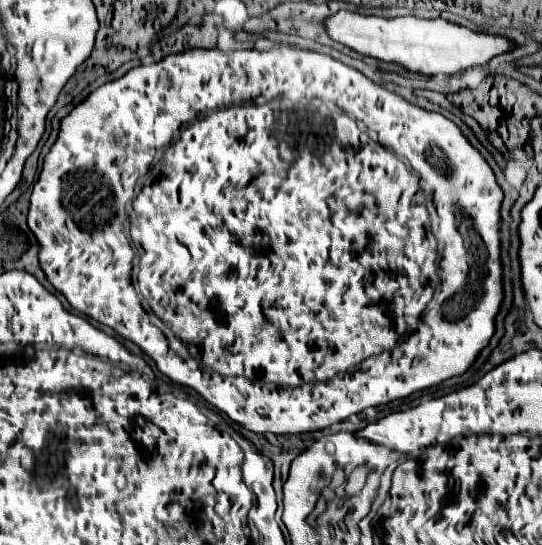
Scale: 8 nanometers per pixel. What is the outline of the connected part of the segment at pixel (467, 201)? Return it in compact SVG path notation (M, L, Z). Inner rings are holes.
M277 46L269 50L251 48L251 50L229 50L229 52L223 52L219 48L191 48L177 54L169 54L155 64L131 68L119 80L107 82L97 90L93 90L81 104L77 104L61 120L59 136L43 160L43 170L31 192L27 226L39 243L41 270L45 272L53 288L61 292L77 312L97 320L99 324L113 328L119 336L137 344L147 356L155 360L157 368L167 378L197 390L211 406L225 412L233 422L241 424L243 428L255 434L267 434L267 432L303 434L303 432L325 430L331 424L347 420L351 414L363 412L365 408L381 406L399 398L407 398L413 392L439 386L441 382L453 376L461 376L471 368L471 364L477 360L481 350L489 344L491 336L495 334L495 316L499 314L499 308L503 302L503 264L501 264L501 240L499 240L501 202L503 202L503 190L497 184L491 166L481 156L481 152L471 146L471 142L455 122L447 120L437 112L427 112L407 102L403 96L383 88L381 84L375 84L363 72L331 58L329 54L303 50L297 46ZM325 100L339 106L345 114L351 114L357 120L361 120L371 132L391 132L391 136L387 136L387 144L391 144L391 148L383 148L383 144L375 140L369 132L355 142L341 140L337 132L333 132L331 122L325 122L325 120L331 120L325 116L321 108L321 102ZM99 132L167 132L167 138L171 138L175 132L179 134L175 142L163 148L161 160L155 166L151 166L149 156L141 156L133 164L133 160L125 160L125 148L103 150L101 148L103 144L99 144ZM401 158L409 158L411 168L421 176L421 186L425 190L433 190L437 214L441 218L435 230L437 238L431 234L431 214L427 208L429 198L419 186L419 176ZM141 180L143 180L141 194L133 200L133 228L131 228L133 246L131 246L129 238L123 232L123 220L127 220L125 202L133 198L135 194L133 188ZM133 248L139 258L137 282L139 282L141 298L129 280ZM437 256L441 264L443 284L441 284L441 290L435 294L435 288L439 284L439 274L435 264ZM151 314L161 318L173 330L173 334L189 348L191 356L197 360L197 370L193 370L195 368L193 364L169 352L167 338L161 334L157 326L151 324Z

